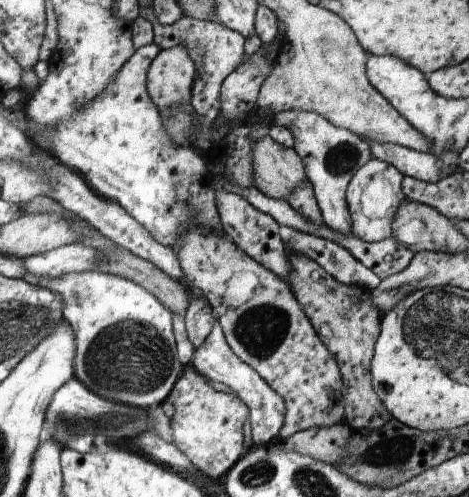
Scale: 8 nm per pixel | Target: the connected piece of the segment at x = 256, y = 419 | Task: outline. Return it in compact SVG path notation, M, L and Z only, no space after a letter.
M215 319L213 328L204 343L195 349L194 361L191 366L206 380L212 379L212 381L228 385L249 406L254 446L280 441L281 429L285 424L285 400L269 386L253 366L243 362L233 352L233 348L229 345L225 332L217 319Z

